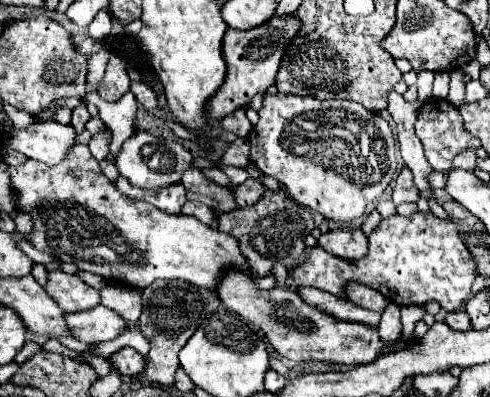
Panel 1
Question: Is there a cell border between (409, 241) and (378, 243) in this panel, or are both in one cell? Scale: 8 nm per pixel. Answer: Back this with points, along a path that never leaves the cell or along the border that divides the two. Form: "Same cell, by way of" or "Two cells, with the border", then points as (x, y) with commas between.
Same cell, by way of (392, 242)

